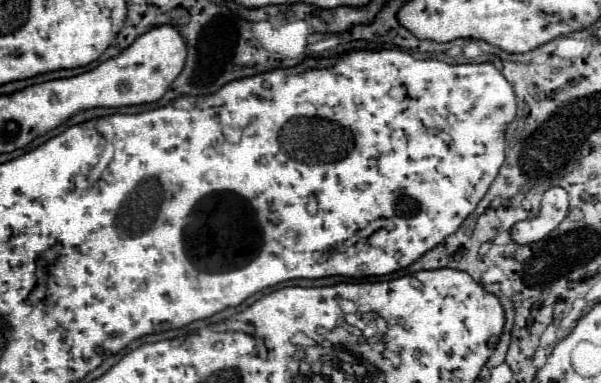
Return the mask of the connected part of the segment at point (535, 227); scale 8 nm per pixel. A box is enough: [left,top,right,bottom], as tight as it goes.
[511,187,567,245]

